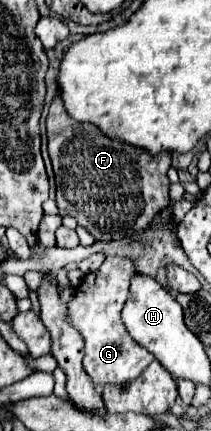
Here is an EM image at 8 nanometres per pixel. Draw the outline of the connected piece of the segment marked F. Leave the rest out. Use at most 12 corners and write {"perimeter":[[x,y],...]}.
{"perimeter":[[46,118],[58,210],[96,240],[136,236],[170,204],[170,152]]}

